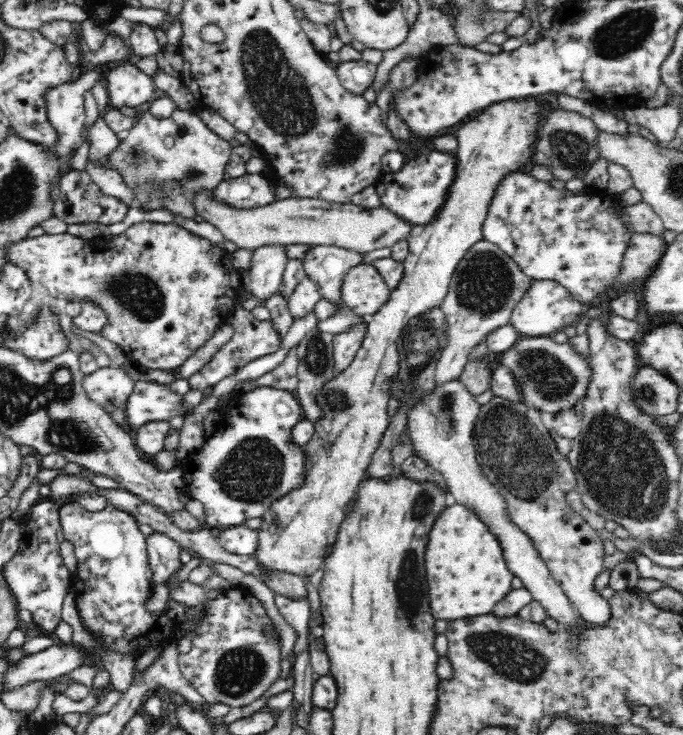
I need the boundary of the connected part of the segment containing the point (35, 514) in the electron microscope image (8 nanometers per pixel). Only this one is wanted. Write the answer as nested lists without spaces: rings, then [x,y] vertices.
[[[48,500],[43,503],[37,501],[30,509],[30,513],[25,516],[19,525],[22,531],[19,551],[13,556],[13,559],[6,565],[3,576],[13,593],[15,602],[20,608],[28,610],[33,622],[40,624],[45,630],[45,634],[53,635],[54,630],[63,620],[62,609],[64,599],[68,592],[70,577],[73,570],[65,565],[59,552],[60,543],[65,539],[62,525],[59,520],[59,505],[54,505]]]

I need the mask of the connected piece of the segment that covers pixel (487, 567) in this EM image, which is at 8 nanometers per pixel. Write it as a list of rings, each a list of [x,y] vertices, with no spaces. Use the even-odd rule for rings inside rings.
[[[456,502],[445,506],[434,519],[424,554],[431,613],[438,620],[490,614],[494,605],[513,589],[513,572],[506,564],[499,536],[491,531],[490,524],[476,510],[464,504]]]

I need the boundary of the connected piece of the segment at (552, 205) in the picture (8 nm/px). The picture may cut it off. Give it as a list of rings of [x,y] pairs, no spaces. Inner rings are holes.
[[[531,171],[528,173],[516,174],[514,176],[508,176],[500,184],[499,190],[496,193],[493,200],[490,212],[483,226],[484,238],[491,243],[497,244],[500,250],[510,257],[512,261],[518,265],[522,274],[528,276],[533,281],[552,281],[558,283],[564,288],[567,288],[574,296],[576,300],[581,301],[585,305],[592,305],[594,294],[600,290],[602,284],[610,284],[614,280],[614,276],[618,274],[618,268],[620,268],[620,260],[622,260],[622,252],[624,248],[628,246],[628,238],[631,232],[624,226],[622,220],[625,219],[623,212],[623,204],[620,200],[617,200],[613,194],[588,192],[584,194],[574,194],[568,191],[568,189],[555,189],[548,182],[538,181],[531,175]]]

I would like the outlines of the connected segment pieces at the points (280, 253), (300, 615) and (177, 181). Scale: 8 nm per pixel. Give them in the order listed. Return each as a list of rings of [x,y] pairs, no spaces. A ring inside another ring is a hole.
[[[266,244],[255,248],[252,266],[243,277],[243,286],[258,298],[270,298],[272,293],[279,292],[283,283],[283,274],[290,260],[286,244]]]
[[[273,592],[273,596],[279,612],[298,634],[292,652],[294,656],[298,656],[302,652],[302,648],[308,644],[308,618],[310,618],[312,611],[309,593],[290,598],[279,592]]]
[[[175,107],[168,118],[158,120],[146,111],[141,119],[126,134],[125,139],[119,143],[111,154],[111,162],[114,169],[122,175],[123,180],[135,191],[135,203],[148,210],[152,208],[169,208],[184,216],[193,218],[196,215],[194,207],[188,203],[186,194],[190,190],[196,190],[200,186],[215,188],[223,181],[226,163],[228,162],[234,147],[229,140],[222,138],[217,132],[210,130],[202,117],[188,108]]]

